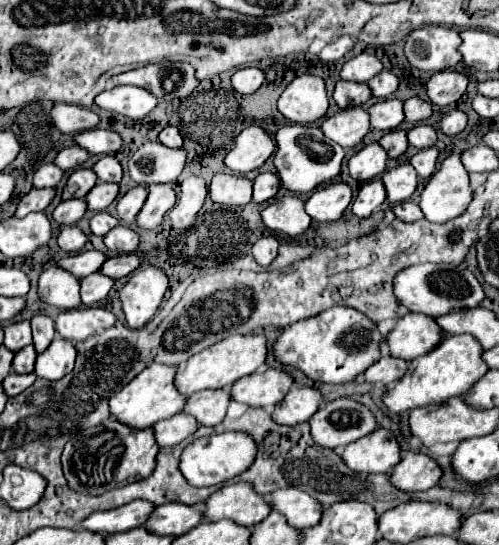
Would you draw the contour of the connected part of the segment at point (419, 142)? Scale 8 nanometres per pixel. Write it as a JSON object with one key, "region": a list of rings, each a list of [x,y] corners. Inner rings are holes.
{"region":[[[419,123],[415,125],[409,133],[409,143],[417,149],[425,149],[425,147],[433,147],[435,141],[437,141],[437,131],[433,125],[425,125],[425,123]]]}

